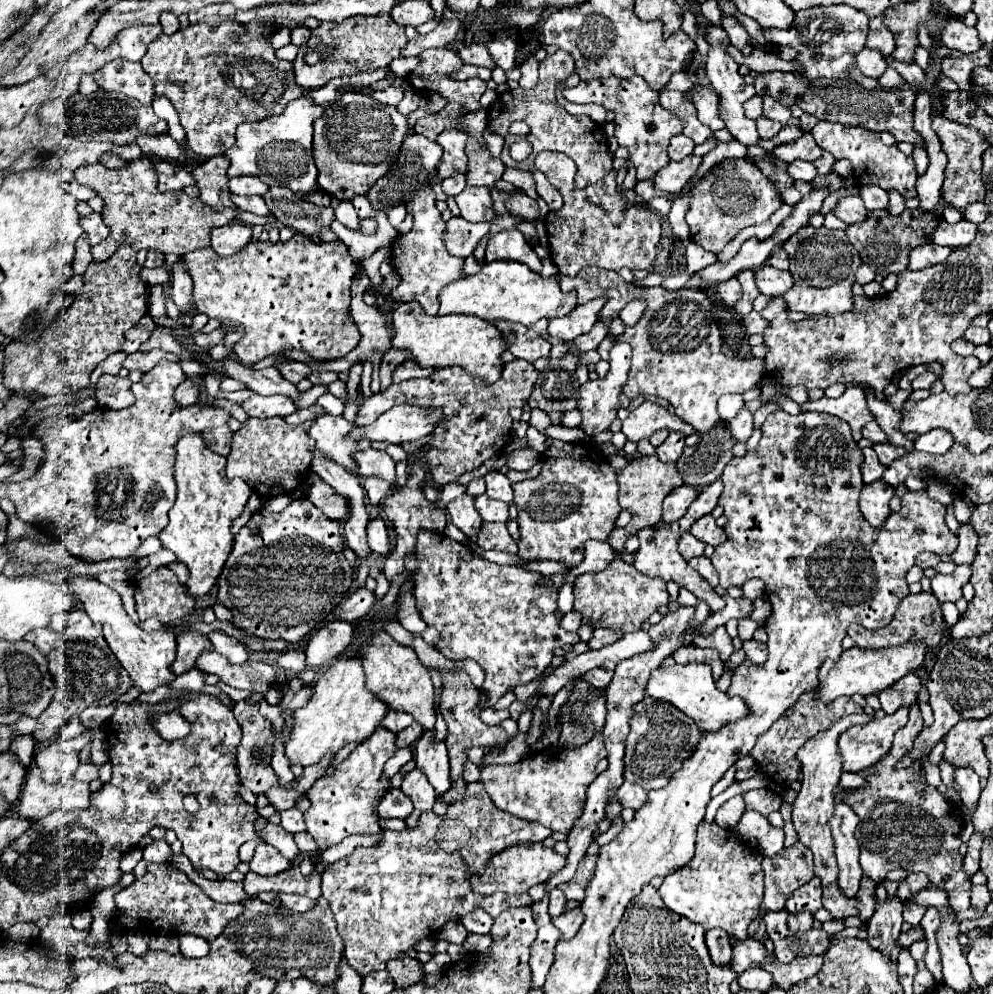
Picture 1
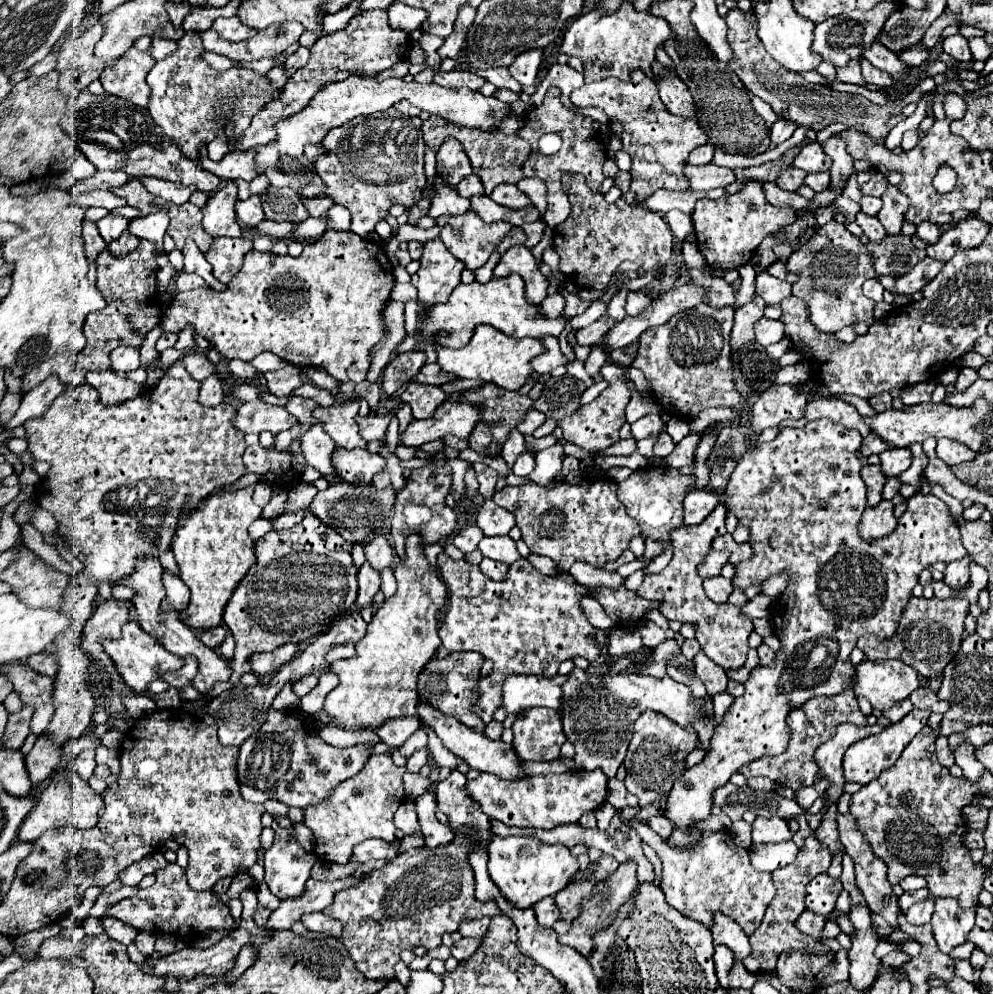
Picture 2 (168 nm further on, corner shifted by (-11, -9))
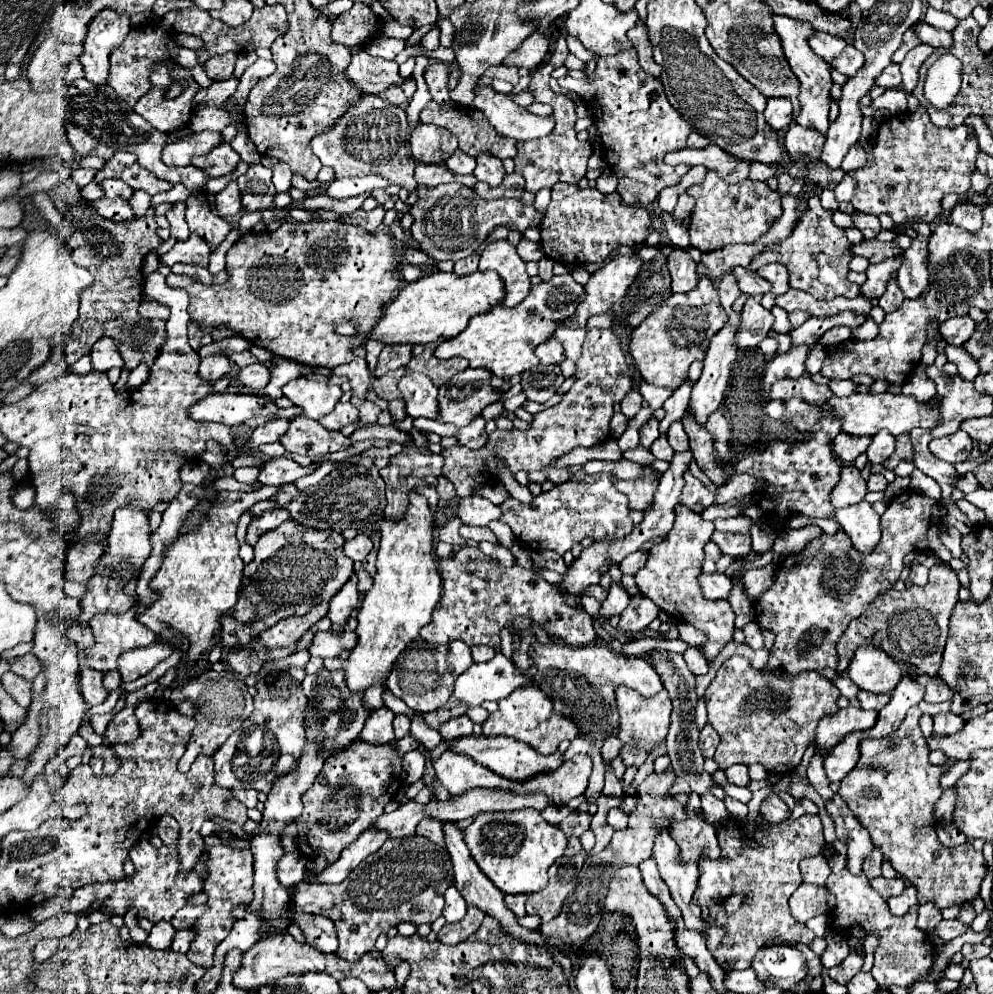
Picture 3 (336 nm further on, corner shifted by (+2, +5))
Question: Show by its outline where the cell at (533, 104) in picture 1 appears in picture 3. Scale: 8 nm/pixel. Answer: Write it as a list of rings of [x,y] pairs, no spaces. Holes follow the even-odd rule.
[[[561,37],[557,43],[555,43],[555,51],[553,51],[553,59],[549,59],[547,65],[543,65],[541,69],[537,69],[531,77],[531,83],[529,83],[529,91],[535,95],[535,101],[539,103],[549,103],[553,107],[553,117],[555,117],[555,129],[543,137],[543,139],[537,139],[537,141],[521,141],[517,143],[517,155],[515,155],[515,171],[521,173],[527,181],[525,189],[531,191],[531,193],[537,193],[541,187],[553,187],[557,181],[565,181],[565,183],[579,183],[581,177],[585,177],[587,173],[587,161],[591,157],[591,143],[589,141],[579,141],[575,137],[575,121],[577,121],[577,115],[575,115],[575,103],[565,97],[565,95],[555,95],[551,89],[549,89],[549,73],[557,67],[563,65],[565,57],[569,55],[569,49],[567,49],[567,43],[565,39]]]

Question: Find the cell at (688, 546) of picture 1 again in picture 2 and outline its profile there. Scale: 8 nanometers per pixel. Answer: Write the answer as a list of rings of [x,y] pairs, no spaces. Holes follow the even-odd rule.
[[[710,549],[708,555],[706,555],[706,559],[698,565],[698,575],[702,575],[704,579],[720,575],[720,569],[722,569],[722,565],[726,561],[728,561],[726,551],[714,551],[714,549]]]

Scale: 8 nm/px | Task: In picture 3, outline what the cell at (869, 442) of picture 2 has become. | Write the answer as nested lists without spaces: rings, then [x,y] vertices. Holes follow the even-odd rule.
[[[839,433],[833,439],[833,451],[841,461],[853,463],[861,453],[867,451],[869,443],[871,443],[871,437],[849,437],[847,433]]]

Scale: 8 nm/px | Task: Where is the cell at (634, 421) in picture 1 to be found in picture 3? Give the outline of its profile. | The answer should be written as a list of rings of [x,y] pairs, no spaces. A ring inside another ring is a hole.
[[[633,389],[633,391],[629,391],[629,393],[625,395],[625,399],[621,401],[621,413],[623,413],[625,417],[633,419],[633,417],[637,415],[637,411],[641,409],[641,403],[643,403],[641,393],[639,393],[637,389]]]

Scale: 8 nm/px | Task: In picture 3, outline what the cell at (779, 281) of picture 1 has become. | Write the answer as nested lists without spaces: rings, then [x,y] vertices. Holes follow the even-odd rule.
[[[737,267],[737,269],[733,269],[733,273],[735,273],[741,293],[745,293],[745,295],[765,295],[771,289],[769,281],[759,277],[755,271],[749,271],[747,267]]]

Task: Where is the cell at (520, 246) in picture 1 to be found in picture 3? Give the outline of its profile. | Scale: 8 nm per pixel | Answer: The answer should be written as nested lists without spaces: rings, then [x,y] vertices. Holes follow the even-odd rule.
[[[505,241],[489,243],[479,259],[479,271],[497,271],[505,283],[505,297],[501,305],[515,307],[529,295],[529,275],[525,271],[523,259],[517,255],[515,247]]]

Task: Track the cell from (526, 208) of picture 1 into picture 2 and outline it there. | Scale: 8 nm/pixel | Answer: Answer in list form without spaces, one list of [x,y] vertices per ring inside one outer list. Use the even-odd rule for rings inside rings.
[[[498,185],[492,195],[490,195],[492,201],[496,201],[498,205],[504,205],[508,209],[522,209],[522,207],[530,207],[532,201],[528,195],[524,195],[516,185]]]

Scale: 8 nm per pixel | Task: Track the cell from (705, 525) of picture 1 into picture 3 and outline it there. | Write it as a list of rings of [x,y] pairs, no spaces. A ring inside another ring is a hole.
[[[715,531],[713,533],[713,543],[717,543],[721,547],[721,551],[725,555],[731,555],[733,559],[745,557],[751,553],[751,535],[747,533],[721,533]]]

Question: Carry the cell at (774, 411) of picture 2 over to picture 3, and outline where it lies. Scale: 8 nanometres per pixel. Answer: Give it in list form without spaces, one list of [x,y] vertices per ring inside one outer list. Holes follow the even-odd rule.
[[[803,343],[803,345],[793,345],[793,347],[789,349],[789,353],[777,355],[777,357],[771,361],[771,365],[769,365],[767,373],[765,373],[765,379],[763,379],[763,383],[765,383],[765,393],[769,395],[771,385],[773,385],[775,381],[783,379],[783,377],[791,377],[791,379],[801,377],[801,375],[805,373],[807,355],[809,355],[809,351],[811,351],[813,347],[815,347],[815,345],[805,345],[805,343]]]

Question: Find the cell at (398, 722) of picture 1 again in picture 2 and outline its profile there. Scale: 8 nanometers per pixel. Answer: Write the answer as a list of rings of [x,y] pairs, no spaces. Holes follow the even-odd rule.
[[[400,717],[400,719],[390,719],[388,723],[384,723],[376,733],[388,747],[400,747],[418,729],[420,729],[418,717]]]

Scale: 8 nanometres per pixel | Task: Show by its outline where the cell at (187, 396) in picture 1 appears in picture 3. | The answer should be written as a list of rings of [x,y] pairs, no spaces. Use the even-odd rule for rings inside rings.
[[[209,355],[201,359],[201,365],[199,365],[199,375],[209,383],[215,383],[217,379],[229,375],[231,371],[233,367],[225,355]]]

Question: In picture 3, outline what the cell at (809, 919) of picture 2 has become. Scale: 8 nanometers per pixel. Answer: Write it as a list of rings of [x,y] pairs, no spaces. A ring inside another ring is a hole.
[[[803,883],[793,897],[789,899],[791,905],[791,913],[797,921],[805,923],[807,919],[827,913],[827,889],[825,887],[817,887],[817,885],[809,885]]]

